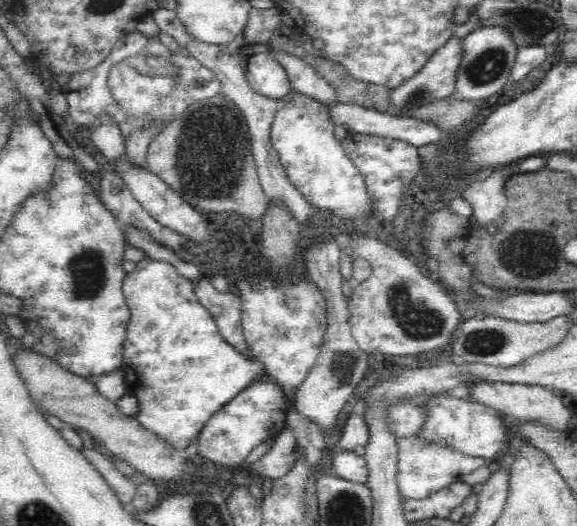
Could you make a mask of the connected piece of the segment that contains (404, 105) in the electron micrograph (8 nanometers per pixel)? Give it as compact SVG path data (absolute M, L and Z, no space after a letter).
M452 36L444 46L438 48L438 52L434 52L434 56L430 58L430 62L418 72L418 76L414 76L414 80L406 82L402 88L394 88L390 94L390 104L392 110L388 114L406 118L406 112L414 112L416 108L422 106L432 106L432 102L436 100L444 100L448 96L456 96L456 88L458 88L458 68L462 64L464 58L464 40Z

